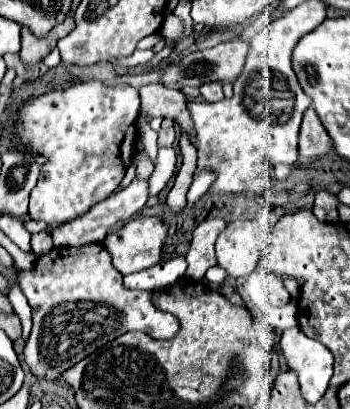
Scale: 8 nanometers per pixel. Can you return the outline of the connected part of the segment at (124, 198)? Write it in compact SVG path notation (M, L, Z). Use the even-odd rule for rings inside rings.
M136 177L120 193L110 195L104 201L96 203L86 215L80 215L80 217L76 217L72 221L66 221L64 225L52 227L50 235L54 239L54 247L80 247L80 245L86 245L86 243L102 243L110 227L132 219L138 211L142 211L142 207L146 205L146 201L148 201L148 179Z

